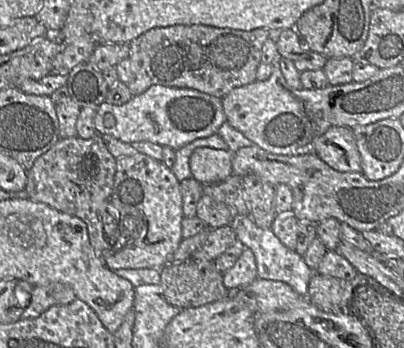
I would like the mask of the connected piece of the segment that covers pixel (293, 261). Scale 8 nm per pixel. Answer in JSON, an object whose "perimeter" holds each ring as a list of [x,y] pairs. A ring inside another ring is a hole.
{"perimeter":[[[236,216],[229,226],[234,229],[237,239],[253,251],[259,279],[282,281],[306,297],[309,281],[315,272],[305,263],[303,256],[286,247],[271,229],[258,227],[250,216]]]}

